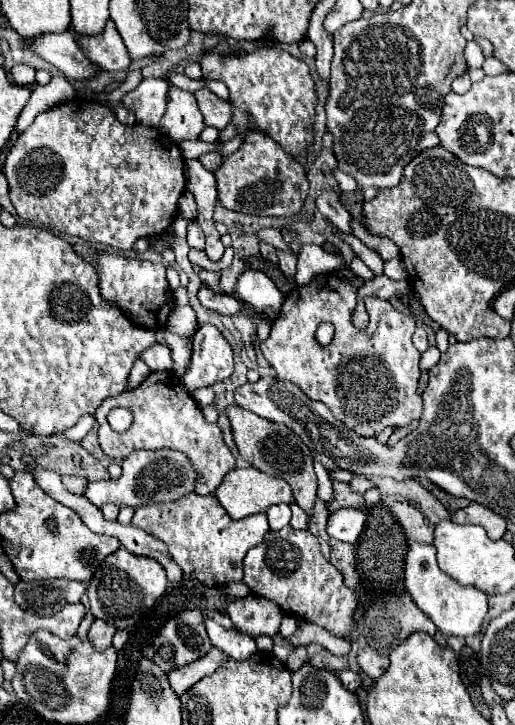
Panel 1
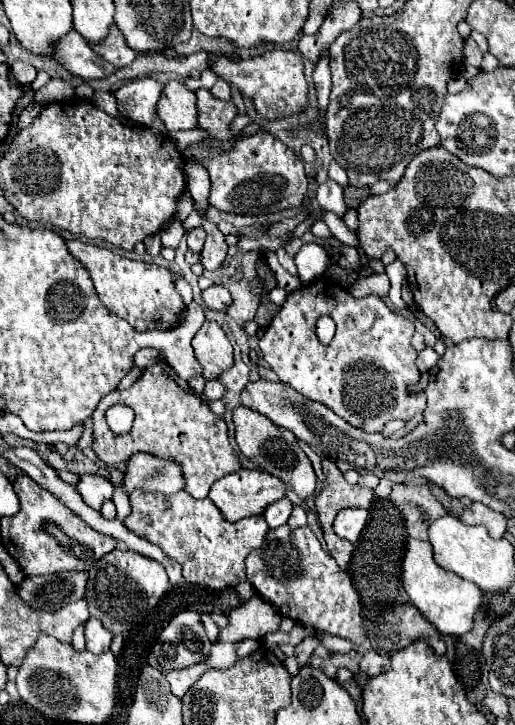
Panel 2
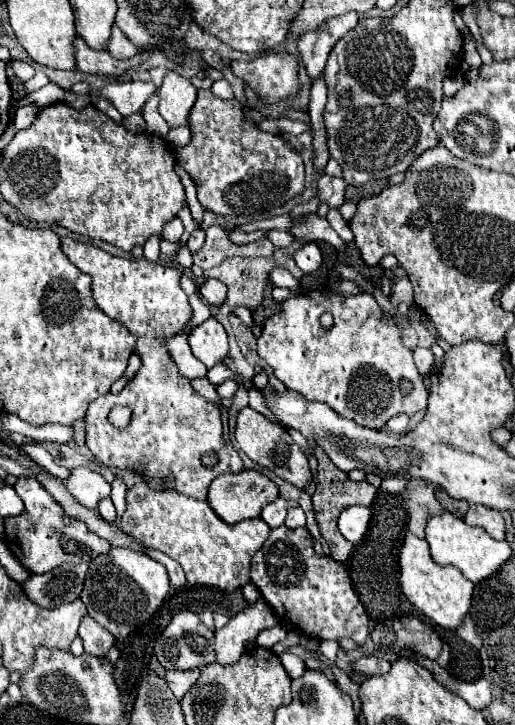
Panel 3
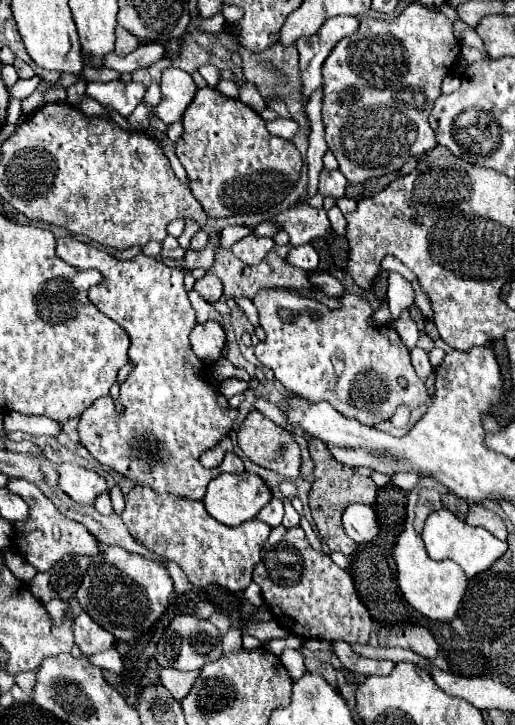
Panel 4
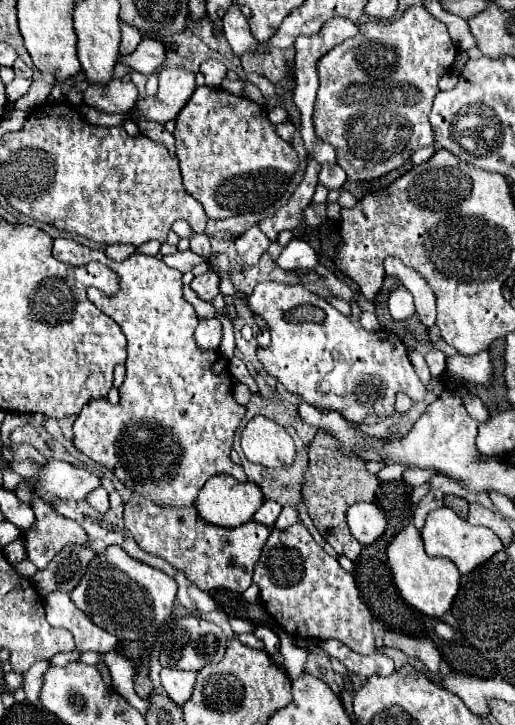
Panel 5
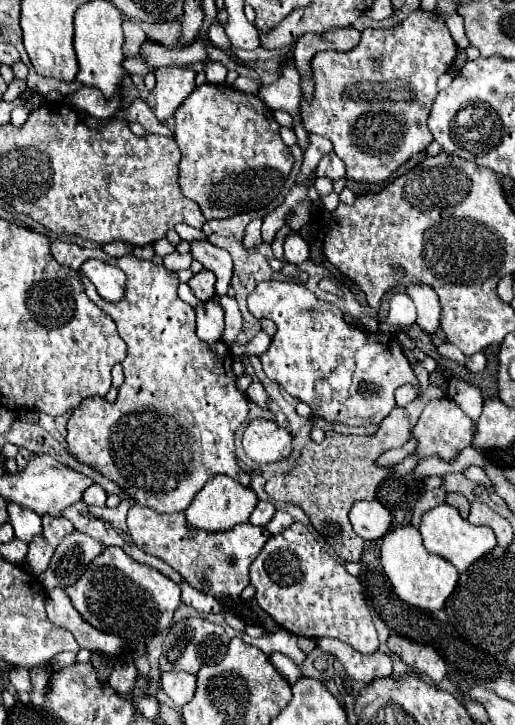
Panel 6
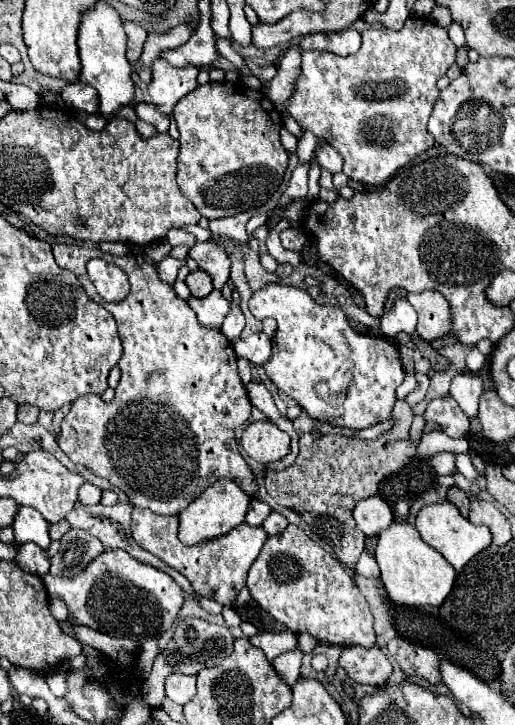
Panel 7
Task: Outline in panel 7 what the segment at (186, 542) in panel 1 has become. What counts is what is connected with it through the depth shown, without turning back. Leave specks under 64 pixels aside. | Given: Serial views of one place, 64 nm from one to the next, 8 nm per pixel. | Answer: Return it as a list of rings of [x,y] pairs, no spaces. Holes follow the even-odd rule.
[[[134,508],[132,536],[138,546],[152,552],[160,560],[164,560],[166,564],[176,568],[180,574],[184,574],[190,580],[196,594],[200,594],[204,598],[212,598],[224,606],[230,604],[238,596],[238,592],[246,586],[248,570],[250,570],[252,562],[258,558],[258,554],[268,538],[264,528],[260,528],[260,526],[252,528],[248,524],[240,524],[226,536],[208,540],[204,544],[186,546],[178,540],[178,518],[176,516],[158,516],[146,508]]]

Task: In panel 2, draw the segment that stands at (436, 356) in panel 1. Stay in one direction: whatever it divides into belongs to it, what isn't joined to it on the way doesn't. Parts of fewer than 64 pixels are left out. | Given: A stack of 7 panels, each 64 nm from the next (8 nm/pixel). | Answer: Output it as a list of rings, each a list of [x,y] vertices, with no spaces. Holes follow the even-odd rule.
[[[424,348],[424,350],[420,350],[420,352],[418,352],[418,358],[416,358],[418,370],[420,370],[420,372],[428,372],[430,368],[436,366],[438,358],[440,358],[440,356],[434,352],[434,348]]]

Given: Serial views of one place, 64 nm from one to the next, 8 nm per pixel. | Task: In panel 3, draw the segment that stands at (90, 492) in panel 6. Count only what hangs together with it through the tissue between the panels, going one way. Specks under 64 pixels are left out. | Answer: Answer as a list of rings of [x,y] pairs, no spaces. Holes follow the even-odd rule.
[[[110,498],[100,500],[98,512],[100,512],[100,516],[102,516],[104,520],[108,520],[108,522],[114,522],[114,520],[116,520],[116,510],[114,510],[114,504],[112,504]]]

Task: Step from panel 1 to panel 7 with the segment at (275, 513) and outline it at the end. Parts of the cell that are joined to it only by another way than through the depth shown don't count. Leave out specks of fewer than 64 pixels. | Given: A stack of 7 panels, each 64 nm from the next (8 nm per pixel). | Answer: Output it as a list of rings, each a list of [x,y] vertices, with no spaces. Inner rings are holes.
[[[254,498],[254,500],[250,502],[250,506],[248,506],[248,512],[246,512],[244,522],[246,522],[248,526],[260,526],[260,524],[266,520],[268,514],[270,514],[270,506],[268,506],[266,502]]]

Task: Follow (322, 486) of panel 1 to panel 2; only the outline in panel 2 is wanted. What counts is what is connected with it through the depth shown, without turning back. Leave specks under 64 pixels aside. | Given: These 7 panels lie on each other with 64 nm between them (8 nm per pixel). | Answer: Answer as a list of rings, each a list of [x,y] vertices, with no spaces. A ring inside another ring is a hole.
[[[298,440],[298,444],[300,444],[300,448],[306,452],[306,456],[310,458],[310,462],[312,462],[312,466],[314,466],[314,470],[316,470],[316,476],[318,476],[318,482],[322,484],[324,482],[324,474],[322,474],[322,468],[320,468],[320,462],[322,462],[322,458],[306,444],[306,442],[302,442],[302,440]]]

